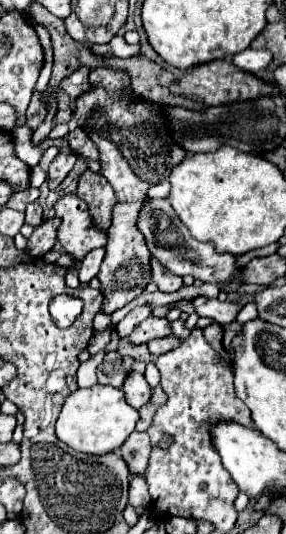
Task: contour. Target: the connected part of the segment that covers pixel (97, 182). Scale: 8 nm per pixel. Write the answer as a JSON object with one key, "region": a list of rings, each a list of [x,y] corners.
{"region":[[[86,170],[78,182],[78,196],[88,204],[92,222],[100,230],[110,228],[112,206],[114,206],[114,190],[100,174]]]}

